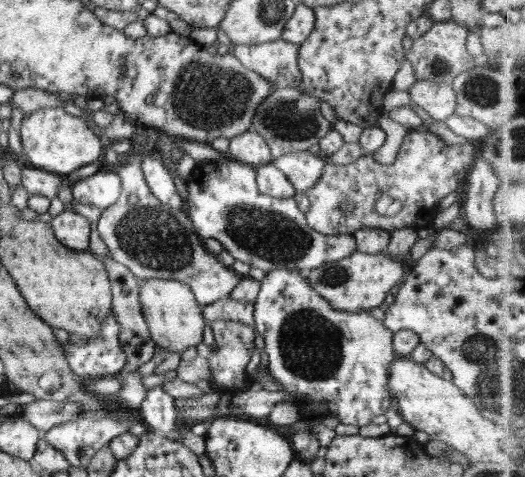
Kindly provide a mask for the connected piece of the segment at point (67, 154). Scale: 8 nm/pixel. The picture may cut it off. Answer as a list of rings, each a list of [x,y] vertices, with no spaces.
[[[50,107],[25,114],[20,124],[24,160],[32,168],[66,175],[95,162],[105,147],[81,117],[67,113],[63,108]]]

